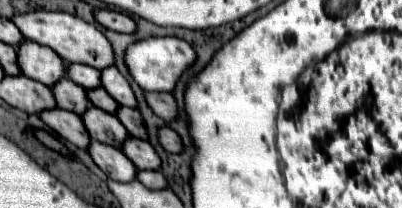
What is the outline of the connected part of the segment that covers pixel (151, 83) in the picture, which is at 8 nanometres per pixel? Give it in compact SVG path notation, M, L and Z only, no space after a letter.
M148 37L132 43L124 53L128 73L144 91L172 91L180 73L188 65L192 65L194 59L196 59L194 49L184 39L178 37Z

